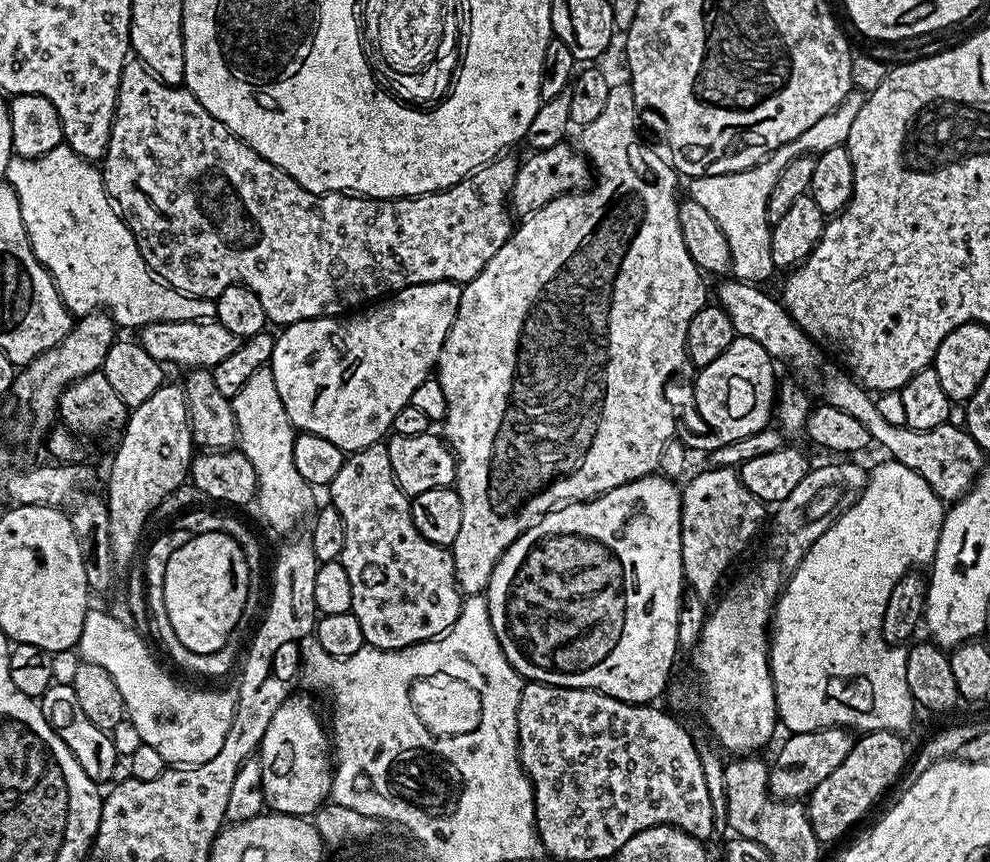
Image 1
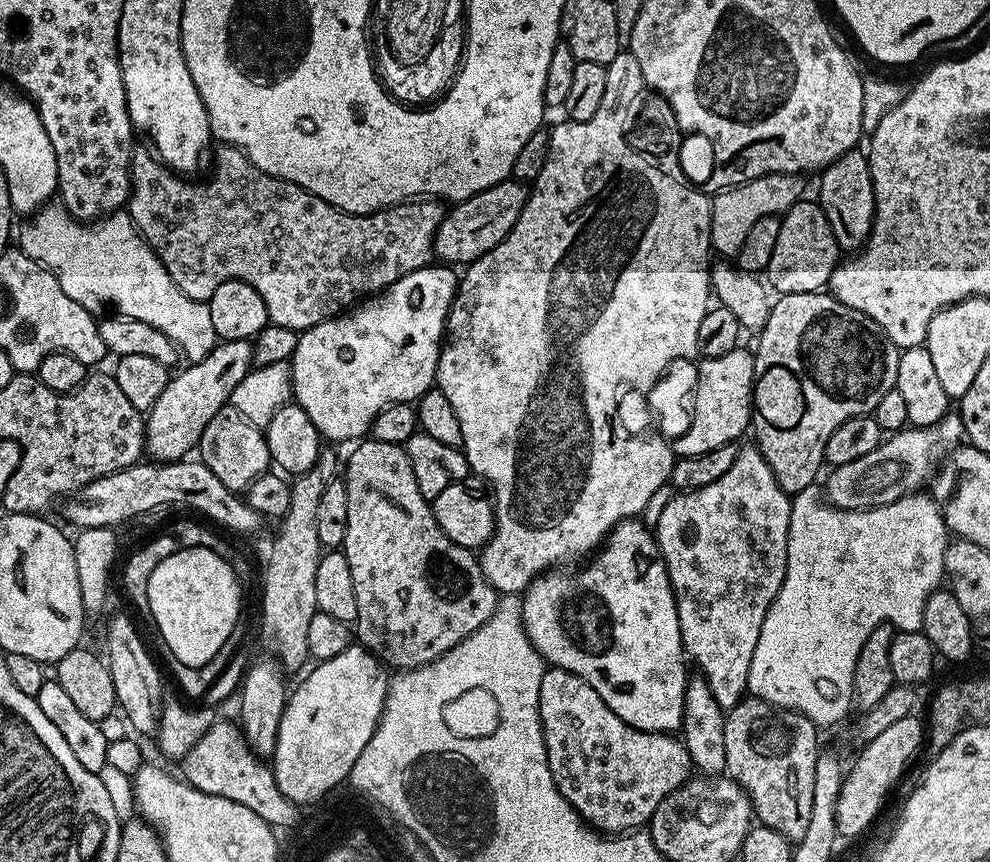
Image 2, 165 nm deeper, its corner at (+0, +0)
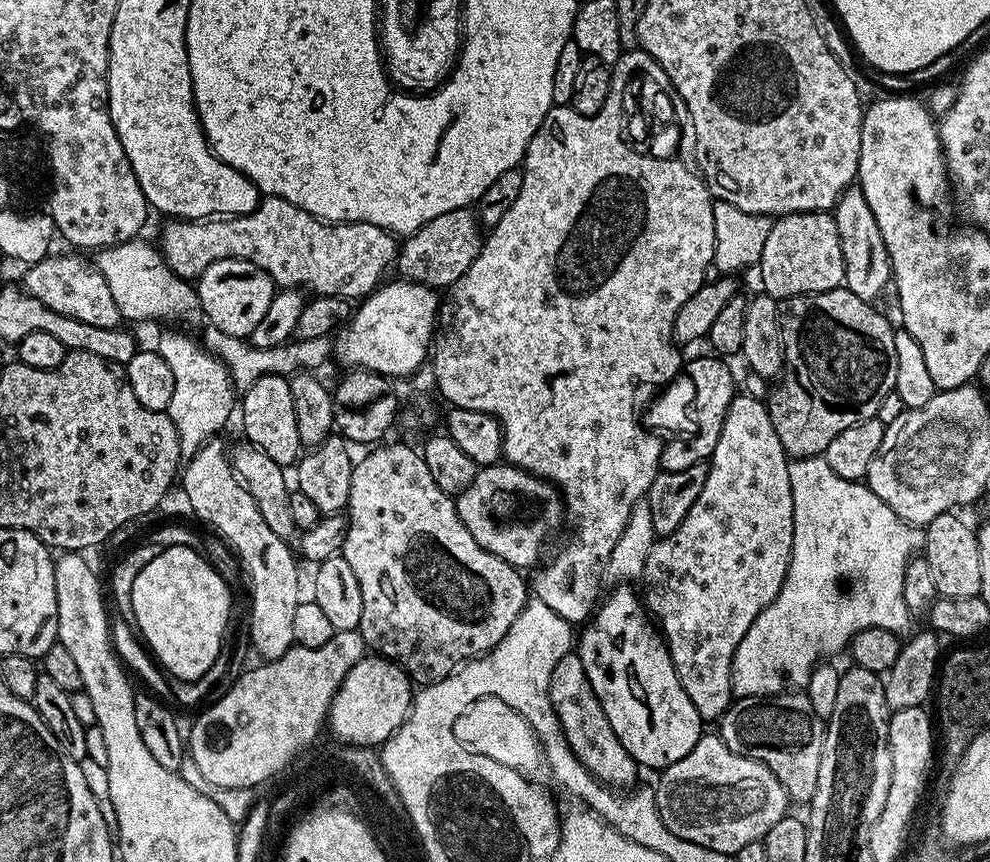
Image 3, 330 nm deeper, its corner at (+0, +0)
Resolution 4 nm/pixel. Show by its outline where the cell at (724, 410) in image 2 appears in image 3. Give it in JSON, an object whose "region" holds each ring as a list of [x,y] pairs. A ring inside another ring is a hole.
{"region":[[[715,354],[707,355],[696,356],[686,364],[686,375],[693,380],[696,387],[694,413],[697,430],[687,439],[672,438],[665,443],[660,455],[660,466],[663,471],[686,470],[686,466],[705,463],[711,457],[714,446],[718,442],[718,434],[722,434],[722,422],[730,410],[730,402],[738,395],[736,380],[732,377],[731,370],[724,365],[727,363]]]}

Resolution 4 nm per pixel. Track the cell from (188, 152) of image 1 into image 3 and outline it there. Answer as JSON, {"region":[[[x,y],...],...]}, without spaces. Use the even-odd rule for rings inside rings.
{"region":[[[264,196],[260,205],[245,216],[206,220],[172,218],[165,224],[168,225],[160,232],[159,251],[175,276],[189,282],[195,281],[214,262],[238,258],[254,262],[277,289],[295,288],[316,296],[343,296],[352,302],[367,296],[385,279],[384,271],[395,265],[398,255],[397,237],[385,228],[319,220],[294,206],[294,202],[277,196]]]}

